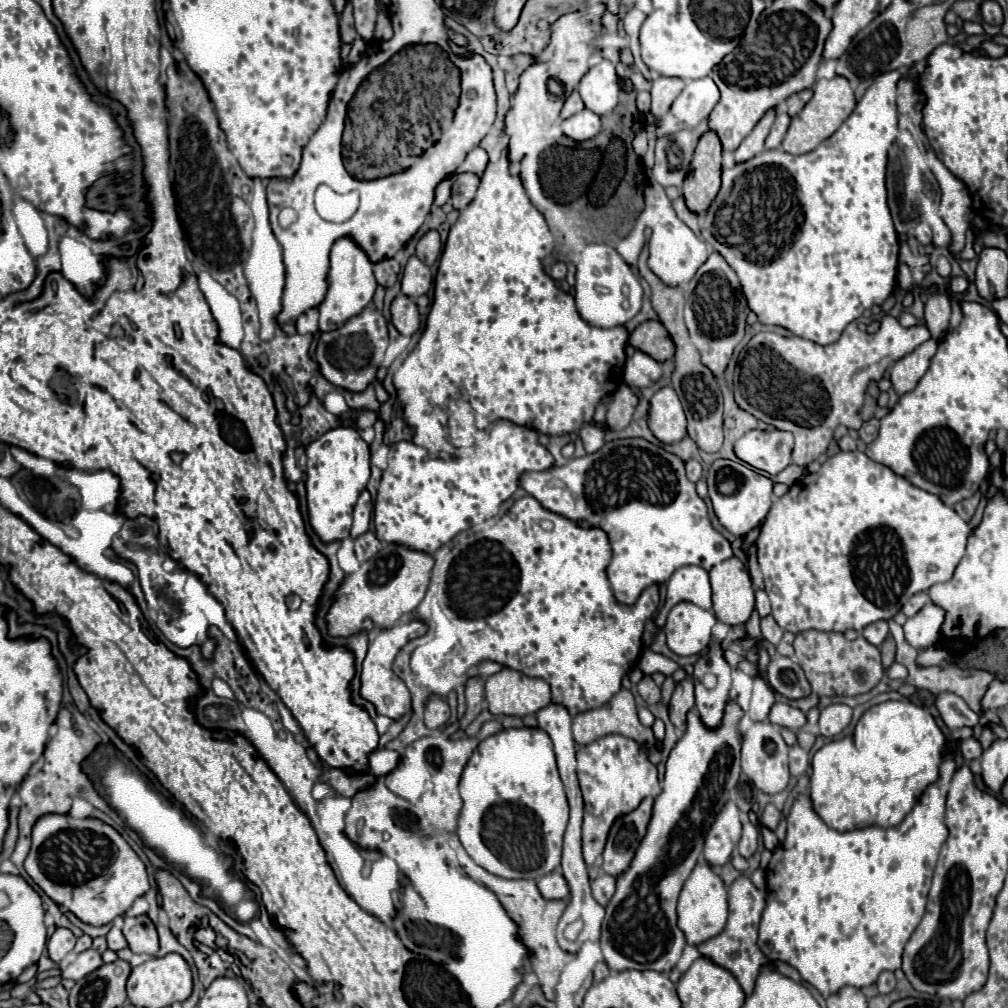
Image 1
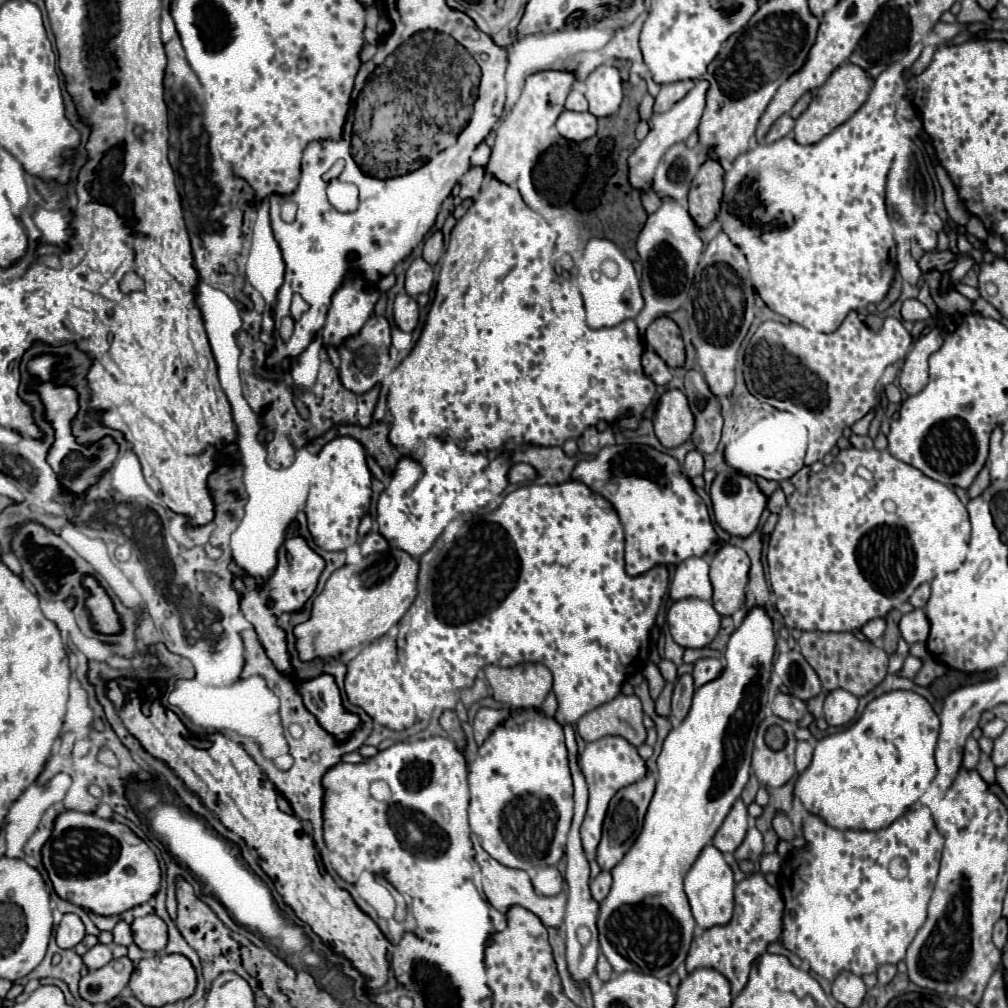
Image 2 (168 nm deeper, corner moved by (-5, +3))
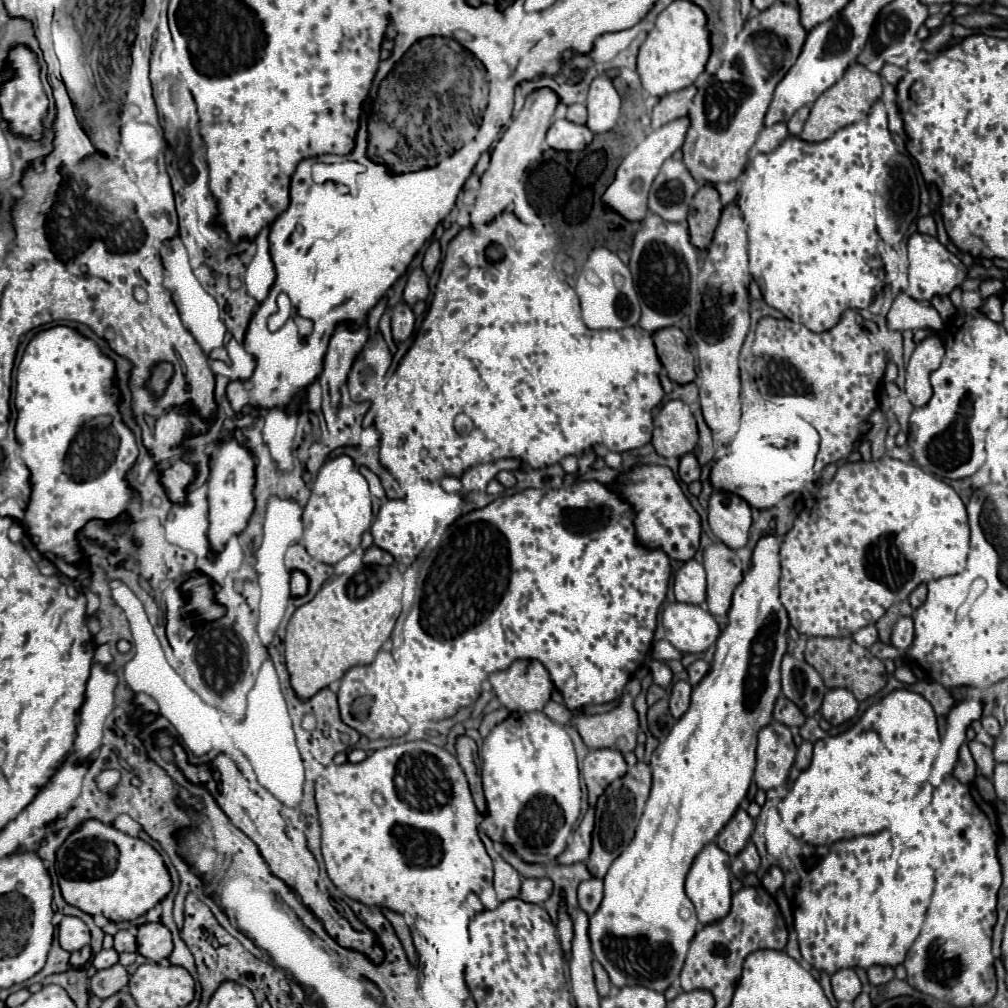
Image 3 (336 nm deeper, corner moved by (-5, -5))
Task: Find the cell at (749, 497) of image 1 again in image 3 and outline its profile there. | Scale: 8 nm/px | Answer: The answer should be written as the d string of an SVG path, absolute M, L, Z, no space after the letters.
M713 491L709 499L709 527L729 549L745 547L751 527L751 509L733 493Z

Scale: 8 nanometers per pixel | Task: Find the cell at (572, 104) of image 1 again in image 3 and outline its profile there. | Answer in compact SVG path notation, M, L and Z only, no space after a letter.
M569 105L567 107L567 119L573 121L573 123L579 123L579 125L585 125L587 123L587 109L585 105Z

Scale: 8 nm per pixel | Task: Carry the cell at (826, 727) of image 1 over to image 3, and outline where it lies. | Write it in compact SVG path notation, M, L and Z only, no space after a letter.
M829 689L823 697L821 711L831 725L841 725L857 713L857 707L857 699L847 689Z

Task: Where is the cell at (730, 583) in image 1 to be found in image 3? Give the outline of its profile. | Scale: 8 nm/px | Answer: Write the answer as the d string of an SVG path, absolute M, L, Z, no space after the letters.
M713 543L703 551L707 571L707 609L713 615L727 615L733 589L741 583L741 559L725 543Z

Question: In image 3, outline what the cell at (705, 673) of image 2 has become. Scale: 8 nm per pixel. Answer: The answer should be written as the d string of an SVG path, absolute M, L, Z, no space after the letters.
M697 659L695 663L691 663L689 667L687 667L687 673L689 673L689 683L691 685L697 685L703 677L705 677L705 673L709 671L709 663L705 661L705 659Z

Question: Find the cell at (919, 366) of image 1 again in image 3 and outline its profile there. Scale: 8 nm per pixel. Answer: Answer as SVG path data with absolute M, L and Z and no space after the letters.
M937 335L923 339L915 347L907 365L907 379L905 379L905 393L913 403L913 407L923 407L931 399L933 389L929 383L929 375L941 365L943 355L945 347Z

